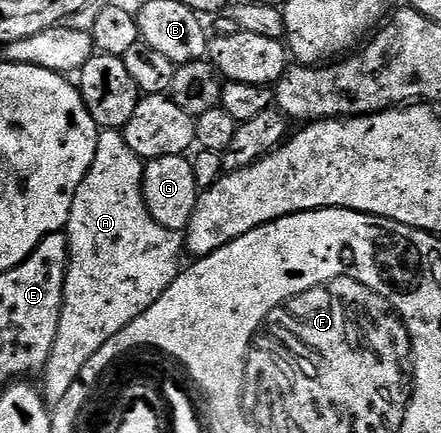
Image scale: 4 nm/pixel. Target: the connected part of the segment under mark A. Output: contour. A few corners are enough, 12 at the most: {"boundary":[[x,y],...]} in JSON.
{"boundary":[[123,131],[70,206],[45,404],[159,300],[186,240],[158,226]]}

